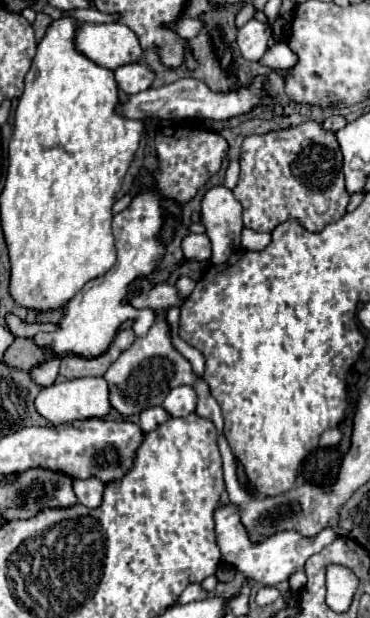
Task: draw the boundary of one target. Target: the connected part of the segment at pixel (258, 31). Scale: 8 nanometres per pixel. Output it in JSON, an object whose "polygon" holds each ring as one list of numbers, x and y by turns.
{"polygon":[[257,19,247,21,237,33,237,45,247,61,261,61,261,57,267,51,269,39,271,39,269,25,259,23]]}

